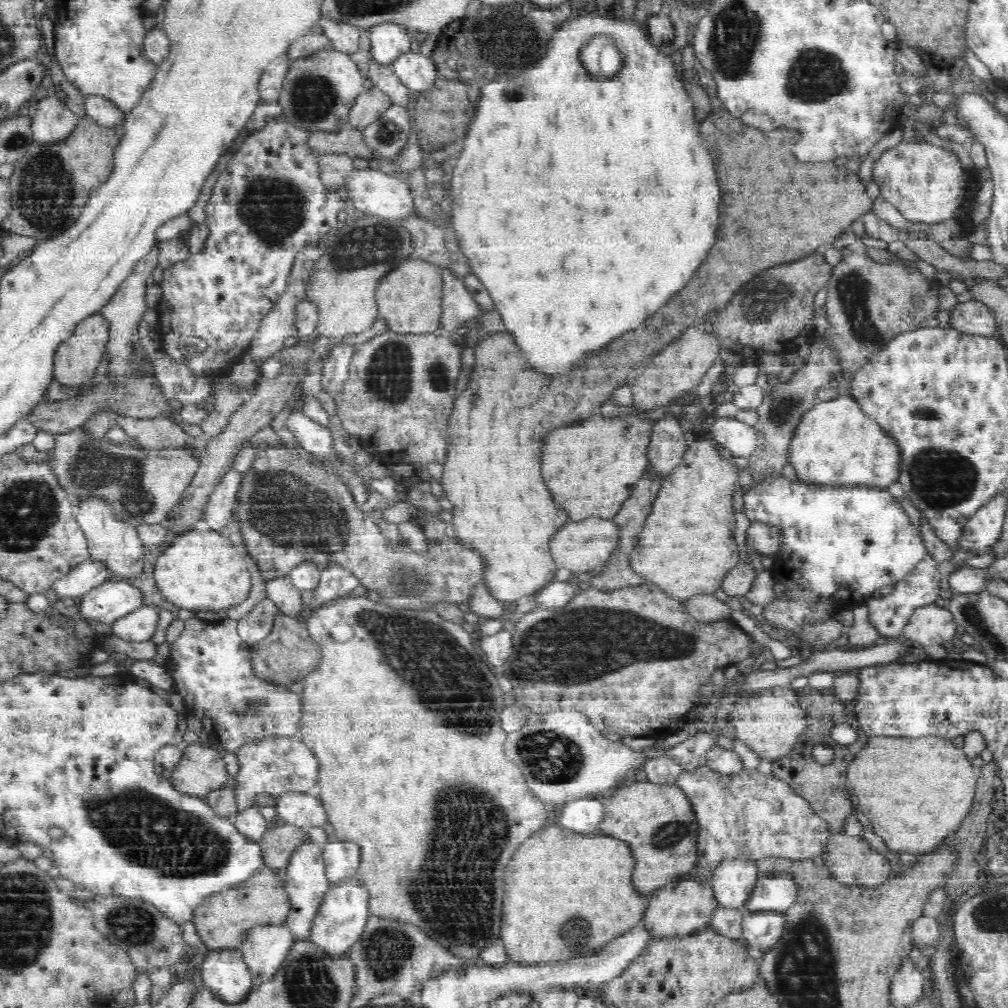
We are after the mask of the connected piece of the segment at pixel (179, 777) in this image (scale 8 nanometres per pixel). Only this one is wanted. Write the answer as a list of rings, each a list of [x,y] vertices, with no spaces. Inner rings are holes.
[[[202,743],[184,744],[182,749],[180,762],[167,774],[178,791],[207,797],[227,782],[222,751]]]

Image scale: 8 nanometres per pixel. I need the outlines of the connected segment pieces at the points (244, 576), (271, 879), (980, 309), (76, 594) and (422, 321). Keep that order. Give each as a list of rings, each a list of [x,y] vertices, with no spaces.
[[[188,530],[160,553],[154,578],[162,598],[175,606],[201,614],[227,610],[246,601],[252,590],[252,578],[242,551],[221,532]]]
[[[264,867],[248,880],[238,883],[224,892],[207,896],[195,908],[194,926],[199,943],[205,950],[234,949],[246,940],[248,931],[258,924],[282,924],[290,912],[290,903],[284,881],[275,869]]]
[[[978,299],[958,302],[950,310],[950,327],[960,332],[990,336],[998,328],[997,319],[989,306]]]
[[[88,560],[88,562],[80,564],[78,568],[74,568],[66,576],[54,580],[45,591],[45,594],[50,590],[59,599],[71,598],[80,600],[94,588],[105,584],[107,582],[106,576],[106,567],[103,568],[102,564],[95,564],[92,560]]]
[[[410,258],[381,280],[375,299],[388,331],[403,335],[424,334],[441,328],[443,278],[440,267]]]

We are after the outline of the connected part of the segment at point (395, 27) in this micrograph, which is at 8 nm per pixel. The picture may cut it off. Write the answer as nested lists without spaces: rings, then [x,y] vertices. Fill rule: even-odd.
[[[397,22],[374,24],[368,33],[374,60],[392,63],[400,53],[411,52],[410,31],[407,26]]]

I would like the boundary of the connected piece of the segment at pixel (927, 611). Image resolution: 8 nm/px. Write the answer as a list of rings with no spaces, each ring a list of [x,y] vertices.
[[[930,603],[913,612],[909,623],[903,628],[902,636],[922,644],[929,659],[944,659],[948,656],[944,644],[954,638],[958,625],[948,606]]]

